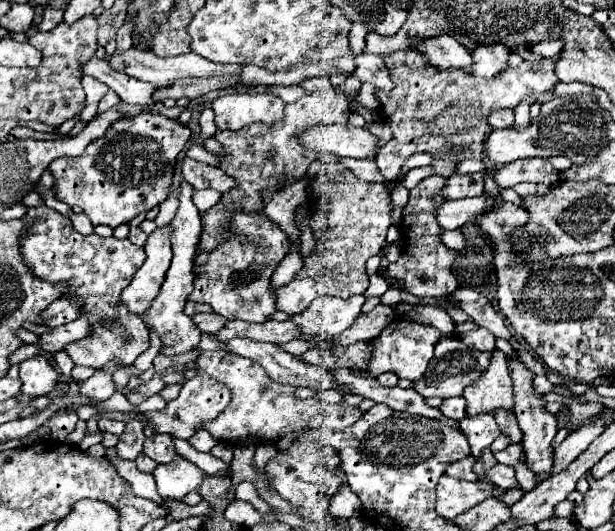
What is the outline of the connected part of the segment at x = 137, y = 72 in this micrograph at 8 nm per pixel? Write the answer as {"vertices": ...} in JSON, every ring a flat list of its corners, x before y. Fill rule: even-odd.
{"vertices":[[131,47,123,53,115,53,113,57,109,57,109,65,115,67,115,71,127,73,135,79,153,83,155,87,167,87,171,85,175,79,181,77,213,77,213,75,237,75,241,71,239,65,223,65,223,63,211,63,205,57,199,57,197,53,185,53,185,55,177,55,177,57,157,57,151,51,143,51,137,47]]}

